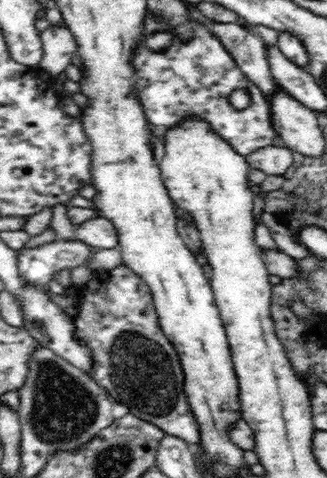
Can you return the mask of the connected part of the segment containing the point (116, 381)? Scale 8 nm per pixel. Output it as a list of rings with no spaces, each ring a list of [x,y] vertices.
[[[125,264],[109,271],[93,272],[93,277],[78,287],[78,312],[73,317],[75,336],[92,351],[93,366],[89,376],[118,402],[129,408],[138,419],[147,421],[173,437],[180,437],[190,446],[201,441],[199,423],[184,392],[184,372],[177,350],[165,336],[156,314],[148,285]]]

